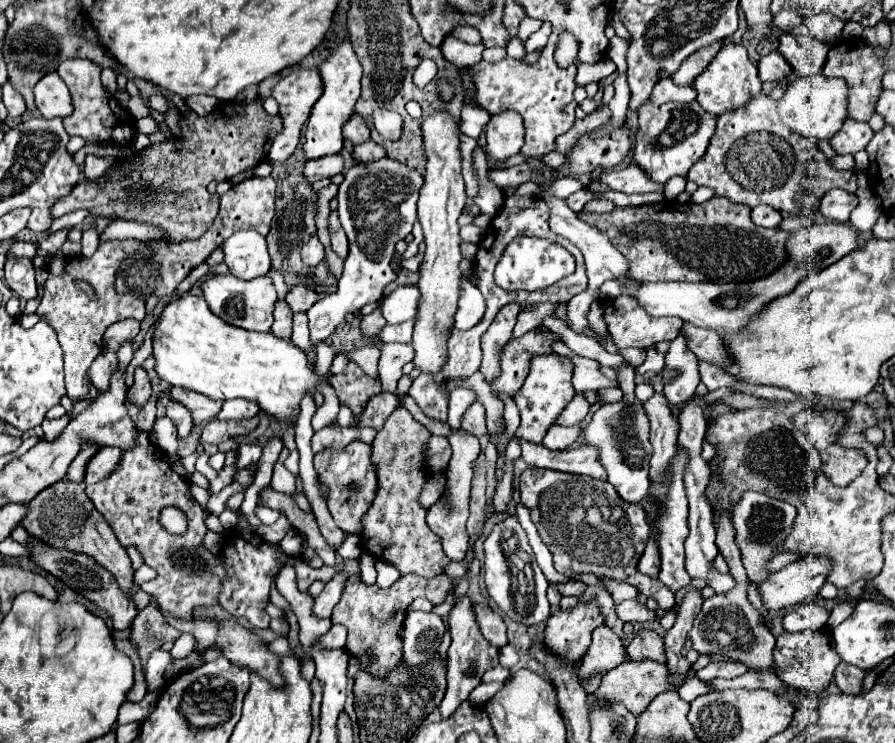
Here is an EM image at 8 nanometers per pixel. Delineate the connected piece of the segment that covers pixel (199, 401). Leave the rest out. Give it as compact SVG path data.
M172 388L170 398L184 404L192 412L194 426L200 426L202 422L214 420L218 416L218 410L222 408L222 402L208 400L208 396L204 396L204 394L194 394L194 392L182 390L182 388L176 388L176 390Z

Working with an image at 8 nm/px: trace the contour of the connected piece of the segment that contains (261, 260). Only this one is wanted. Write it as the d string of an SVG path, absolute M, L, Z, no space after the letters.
M242 230L230 236L224 246L224 262L230 272L242 280L266 276L270 270L270 256L266 250L266 238L254 230Z

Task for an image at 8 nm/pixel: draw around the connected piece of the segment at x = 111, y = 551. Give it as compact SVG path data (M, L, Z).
M60 480L52 486L48 486L44 492L40 492L30 502L30 508L28 508L26 518L22 520L22 526L28 530L28 534L48 542L54 548L68 548L74 552L84 552L84 554L90 554L96 560L100 560L100 564L116 578L118 586L132 600L130 590L136 586L132 562L130 562L126 550L118 544L108 522L104 522L104 518L94 510L94 504L84 494L84 482Z

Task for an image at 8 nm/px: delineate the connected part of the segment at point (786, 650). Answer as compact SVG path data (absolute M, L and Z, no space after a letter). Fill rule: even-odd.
M818 630L818 632L782 632L776 636L776 674L786 684L808 690L808 692L822 692L828 688L834 668L840 664L840 656L836 654L836 646L832 644L830 632Z

